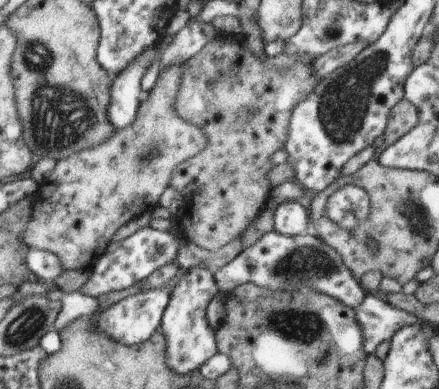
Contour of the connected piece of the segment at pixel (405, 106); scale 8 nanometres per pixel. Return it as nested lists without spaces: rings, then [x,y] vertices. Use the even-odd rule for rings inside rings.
[[[403,98],[397,101],[386,118],[386,126],[381,136],[383,140],[381,148],[393,144],[399,137],[411,130],[417,121],[418,110],[415,105]]]

